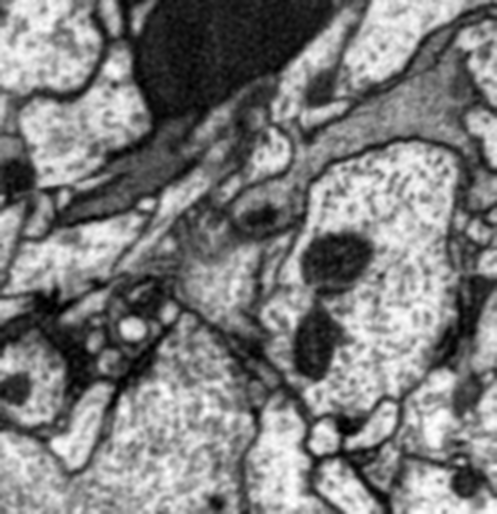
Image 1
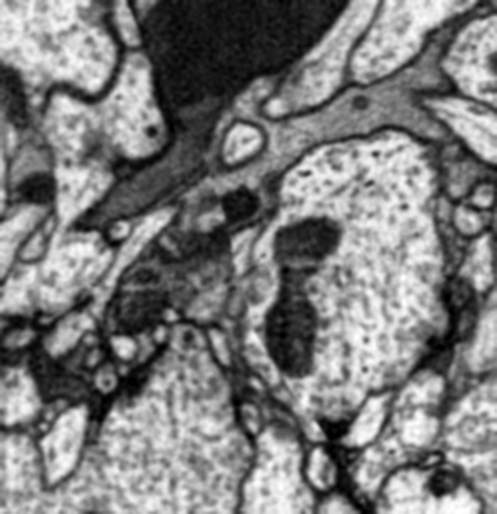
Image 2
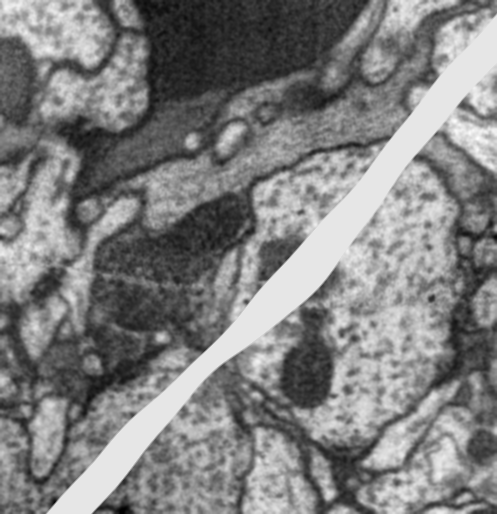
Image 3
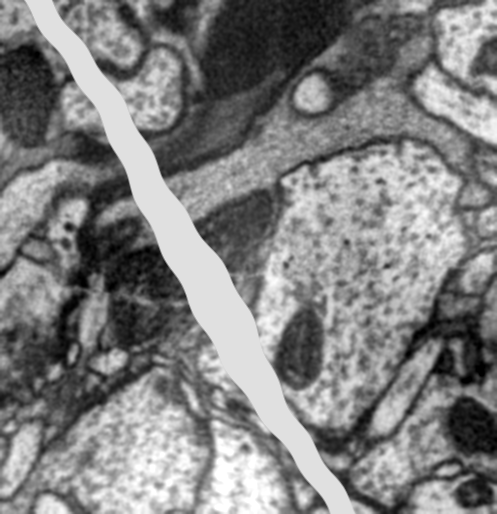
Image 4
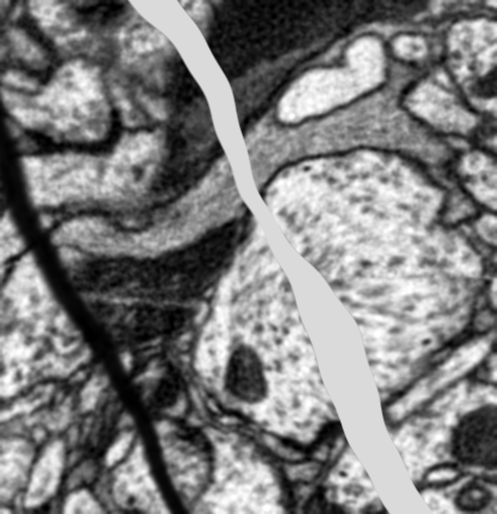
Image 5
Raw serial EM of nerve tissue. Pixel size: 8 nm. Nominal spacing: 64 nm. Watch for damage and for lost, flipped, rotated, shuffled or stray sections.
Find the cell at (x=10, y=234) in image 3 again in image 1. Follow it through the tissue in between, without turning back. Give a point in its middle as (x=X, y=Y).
(x=40, y=222)

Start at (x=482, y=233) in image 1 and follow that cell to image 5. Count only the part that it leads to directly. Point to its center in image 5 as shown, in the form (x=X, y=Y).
(x=492, y=230)

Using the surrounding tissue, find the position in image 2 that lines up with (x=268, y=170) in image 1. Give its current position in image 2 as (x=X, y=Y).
(x=240, y=163)

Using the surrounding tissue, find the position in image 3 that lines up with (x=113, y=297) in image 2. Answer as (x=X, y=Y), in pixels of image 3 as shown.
(x=91, y=282)

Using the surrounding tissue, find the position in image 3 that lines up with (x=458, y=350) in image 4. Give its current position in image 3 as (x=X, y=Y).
(x=479, y=387)

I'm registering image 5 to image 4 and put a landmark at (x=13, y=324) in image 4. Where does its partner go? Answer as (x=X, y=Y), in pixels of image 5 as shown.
(x=27, y=306)

